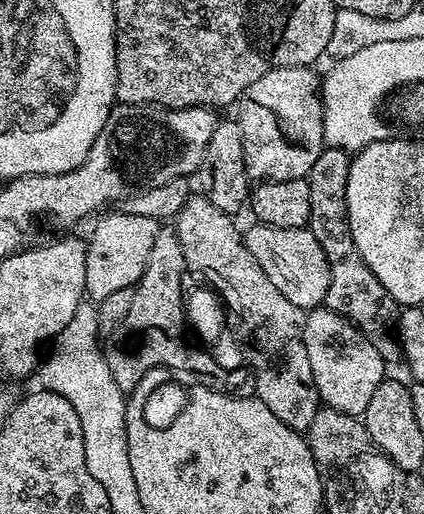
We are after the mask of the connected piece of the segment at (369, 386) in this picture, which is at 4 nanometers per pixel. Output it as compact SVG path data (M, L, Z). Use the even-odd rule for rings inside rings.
M325 306L310 309L303 329L304 350L313 369L313 382L319 391L320 401L326 407L350 416L362 417L365 406L369 406L377 386L388 375L388 365L377 354L377 346L361 334L350 320Z

